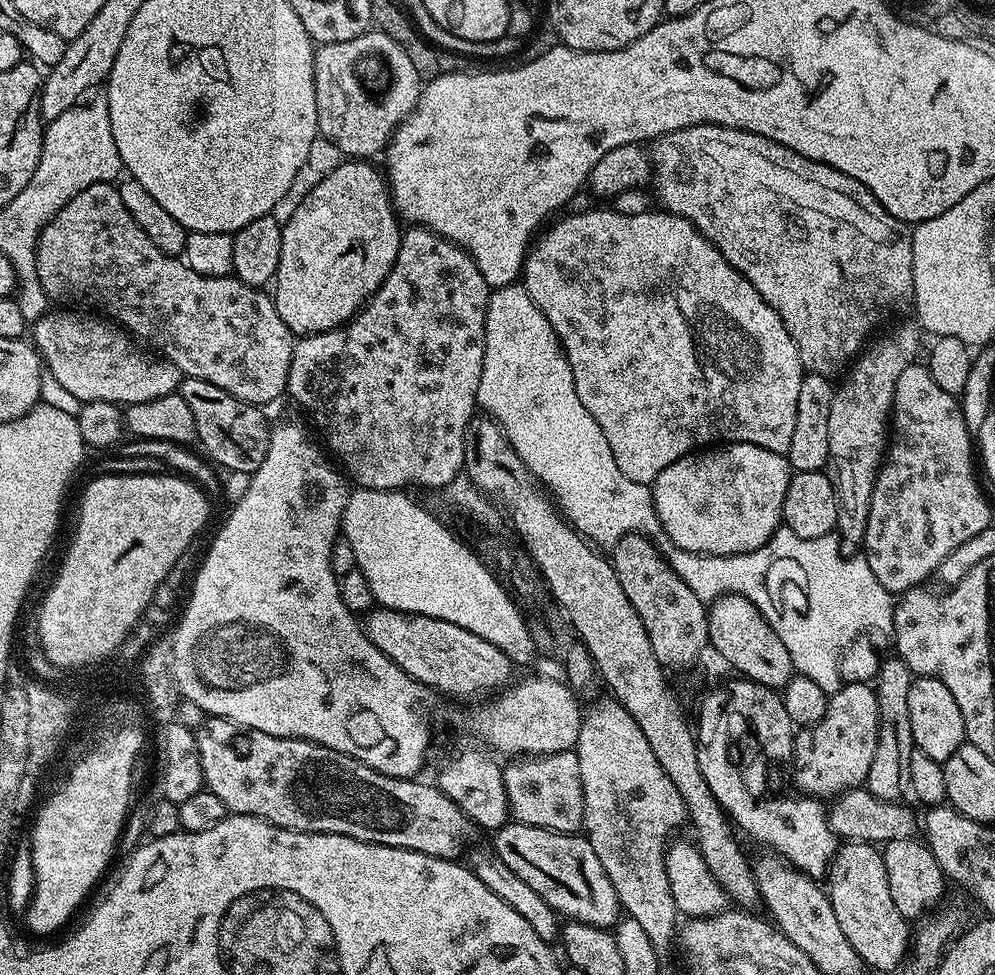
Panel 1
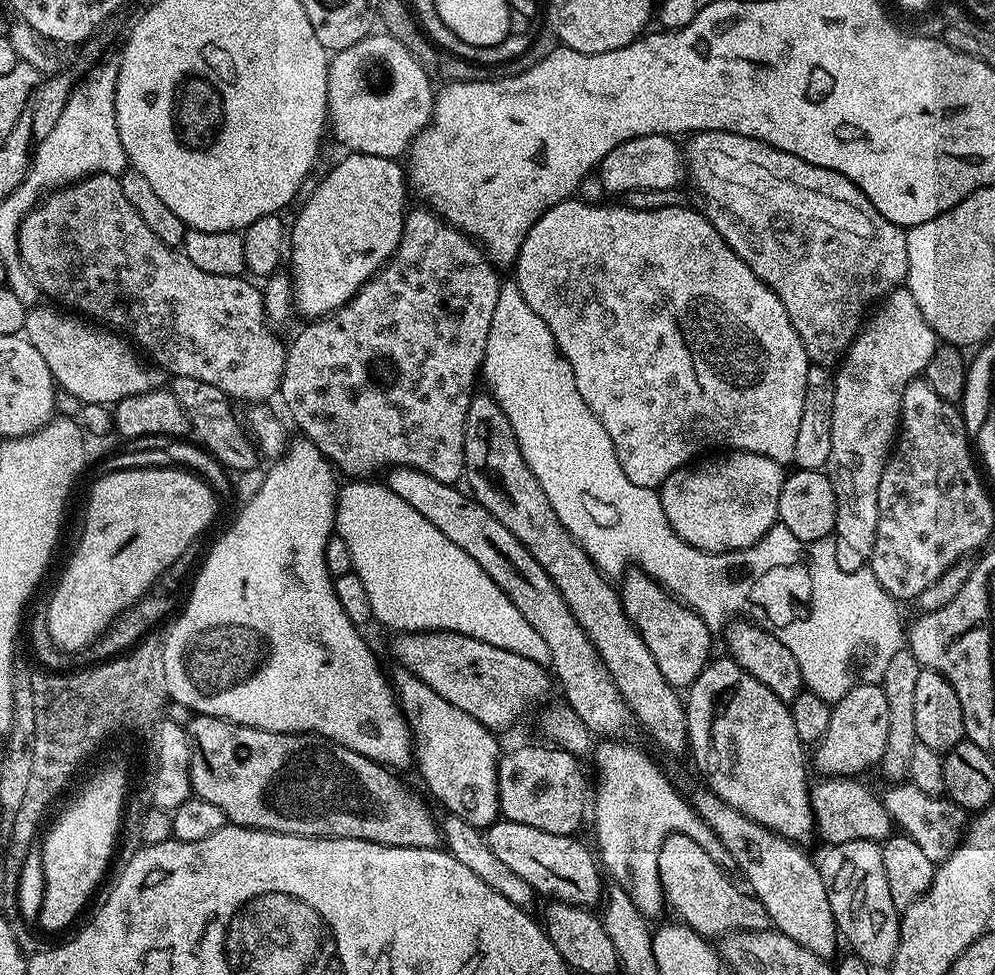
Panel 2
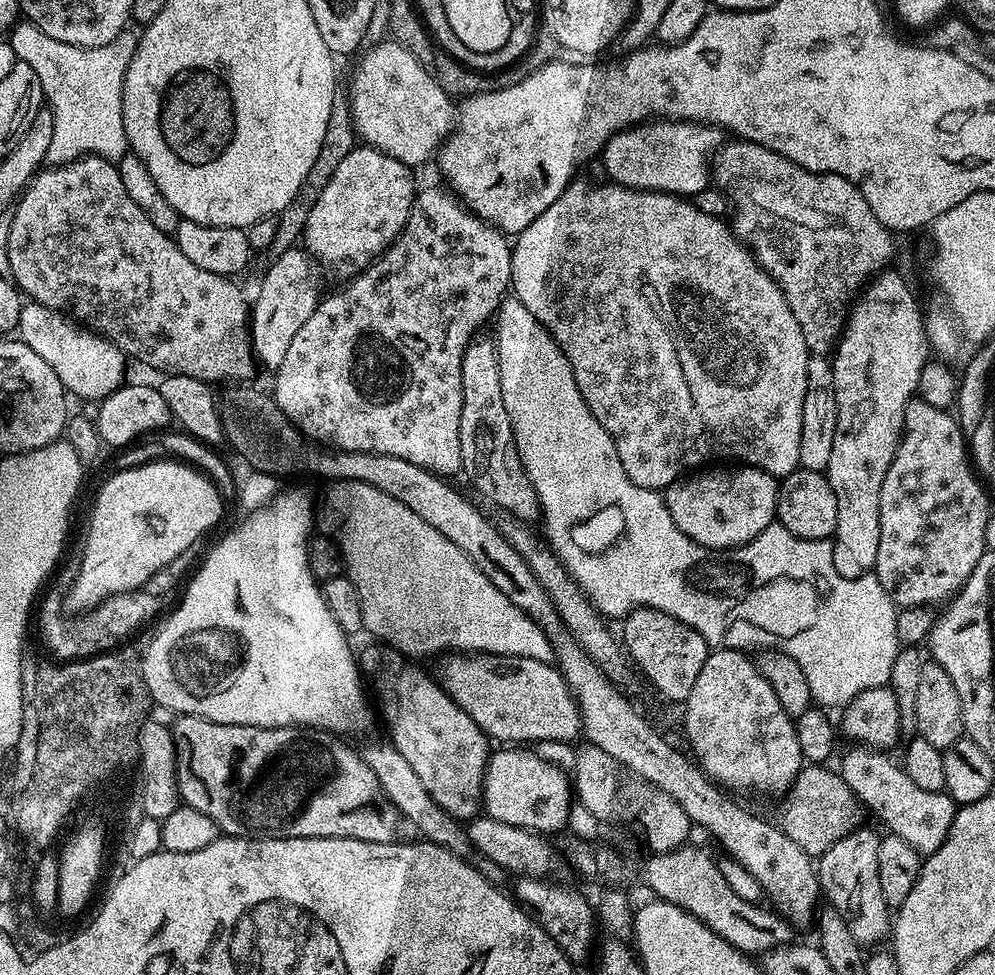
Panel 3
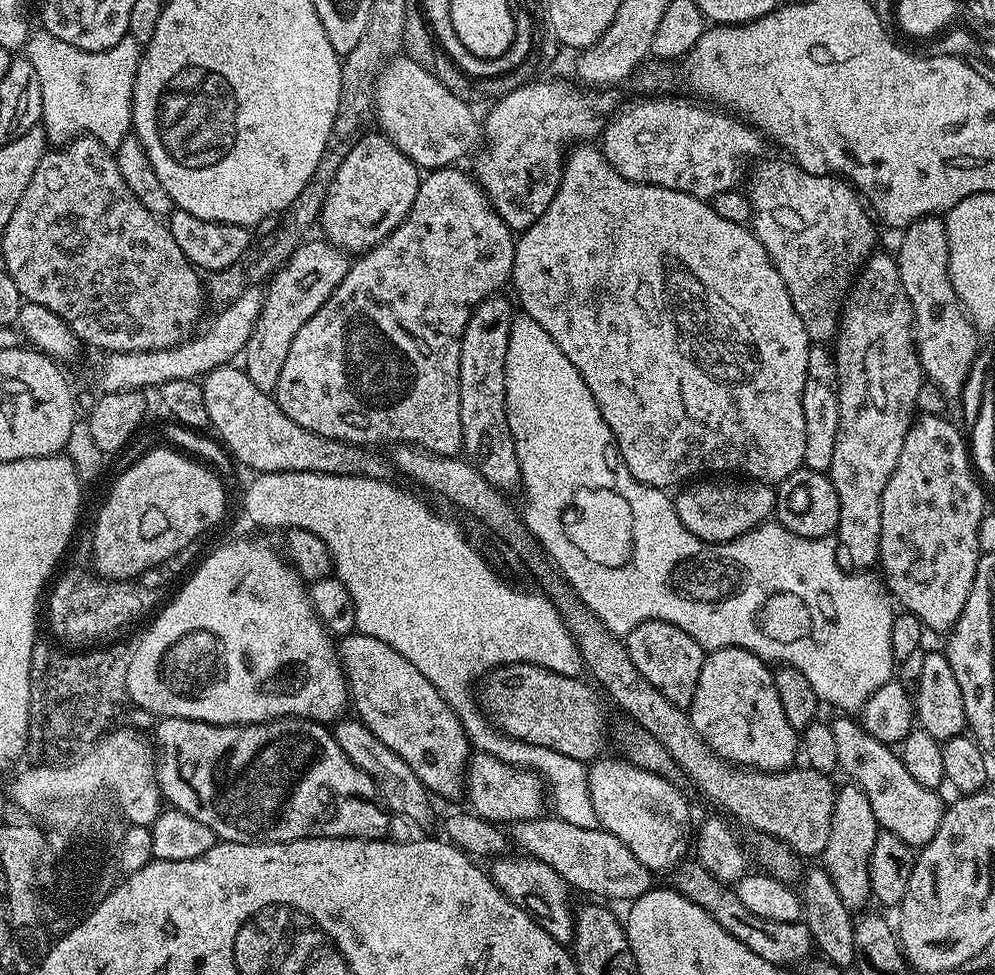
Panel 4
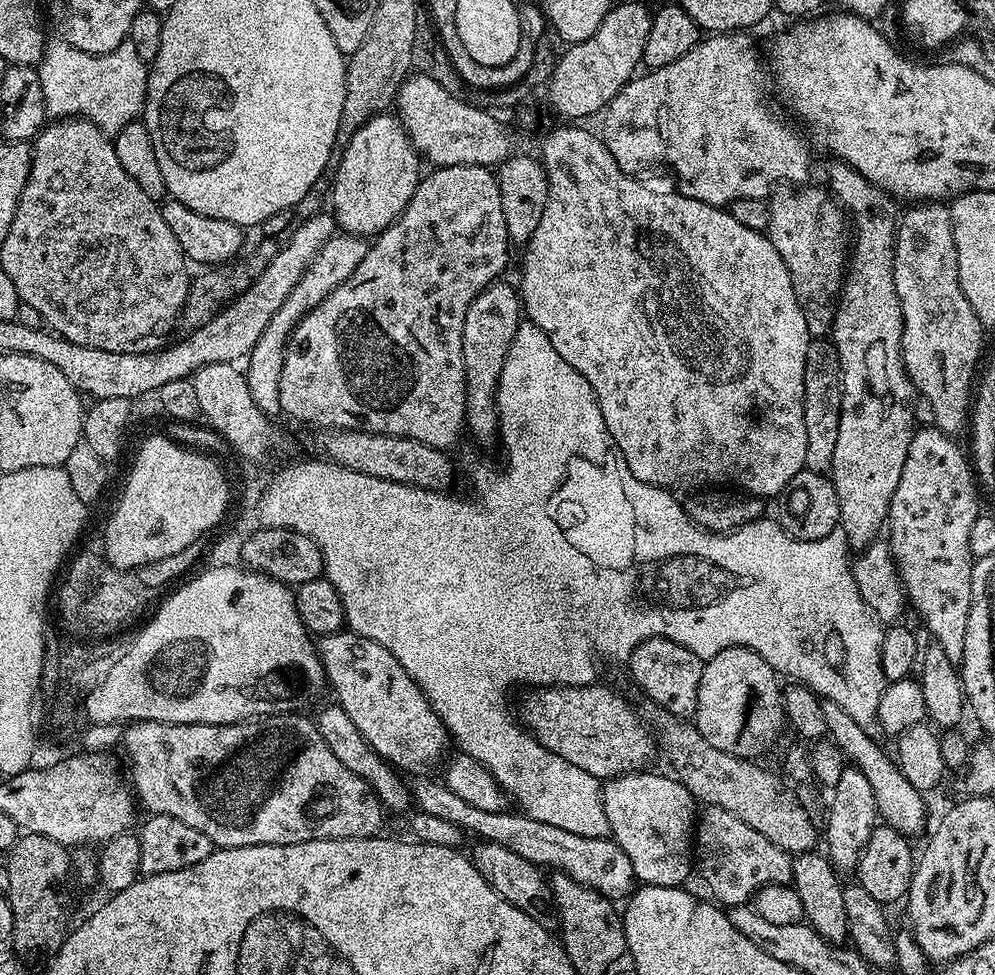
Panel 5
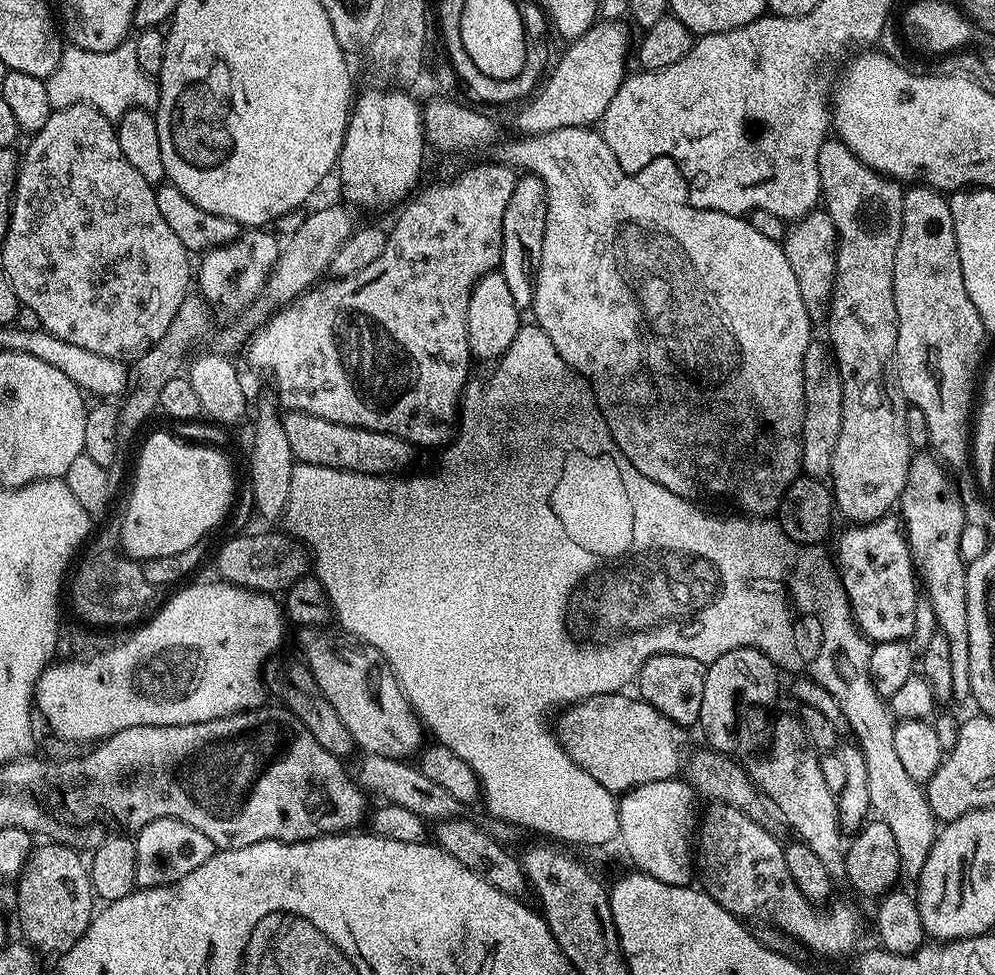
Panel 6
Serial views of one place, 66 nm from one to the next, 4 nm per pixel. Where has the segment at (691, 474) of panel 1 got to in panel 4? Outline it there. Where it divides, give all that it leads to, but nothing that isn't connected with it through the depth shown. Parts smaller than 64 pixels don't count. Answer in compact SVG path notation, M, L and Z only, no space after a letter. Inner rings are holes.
M704 478L681 487L675 493L674 503L682 526L686 526L690 534L702 538L707 544L724 544L727 540L738 539L773 515L776 488L747 478Z

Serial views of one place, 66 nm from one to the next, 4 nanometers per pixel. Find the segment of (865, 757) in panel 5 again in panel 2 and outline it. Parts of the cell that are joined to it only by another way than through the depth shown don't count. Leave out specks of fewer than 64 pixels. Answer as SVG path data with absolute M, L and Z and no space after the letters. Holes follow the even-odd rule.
M896 782L888 786L888 789L882 792L882 799L899 831L909 836L925 852L926 858L934 862L943 860L961 839L962 829L966 824L966 812L953 800L926 794L910 782Z

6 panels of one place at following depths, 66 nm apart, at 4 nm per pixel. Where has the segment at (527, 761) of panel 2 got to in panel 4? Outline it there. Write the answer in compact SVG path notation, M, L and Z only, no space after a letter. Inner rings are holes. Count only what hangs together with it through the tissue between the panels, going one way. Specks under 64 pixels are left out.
M473 751L468 758L466 800L472 803L471 811L483 820L511 826L520 820L537 820L545 815L546 785L537 773L515 768L485 752Z

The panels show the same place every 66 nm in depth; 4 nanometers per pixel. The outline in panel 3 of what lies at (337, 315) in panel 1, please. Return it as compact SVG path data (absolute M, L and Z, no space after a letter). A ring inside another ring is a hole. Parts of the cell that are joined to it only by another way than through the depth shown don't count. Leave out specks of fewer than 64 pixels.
M356 146L335 170L306 220L303 247L325 269L351 278L396 241L418 191L413 169L377 148Z

